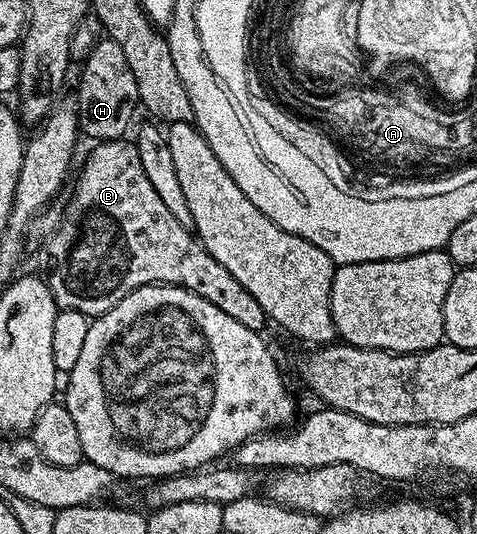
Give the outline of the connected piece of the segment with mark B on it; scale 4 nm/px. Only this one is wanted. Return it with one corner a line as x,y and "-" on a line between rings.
129,138
107,139
93,144
90,156
78,175
78,185
70,204
66,203
62,224
45,244
44,252
50,258
50,275
48,282
54,295
54,302
64,311
79,311
88,317
103,315
108,309
120,305
128,293
141,287
165,285
183,287
186,291
204,297
204,301
212,301
216,309
224,309
232,321
240,321
248,329
256,332
267,326
268,320
264,309
256,302
256,297
220,265
198,242
197,238
172,213
164,201
152,189
152,181
144,173
144,165
140,165
140,153

